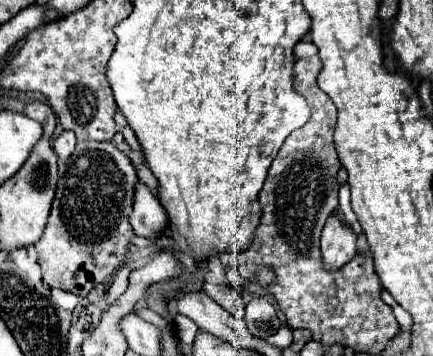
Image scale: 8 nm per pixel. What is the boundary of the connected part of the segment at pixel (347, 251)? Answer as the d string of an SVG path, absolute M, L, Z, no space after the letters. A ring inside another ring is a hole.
M333 213L323 229L321 235L321 257L323 257L323 269L341 269L357 255L357 237L353 229L345 227L339 217Z

